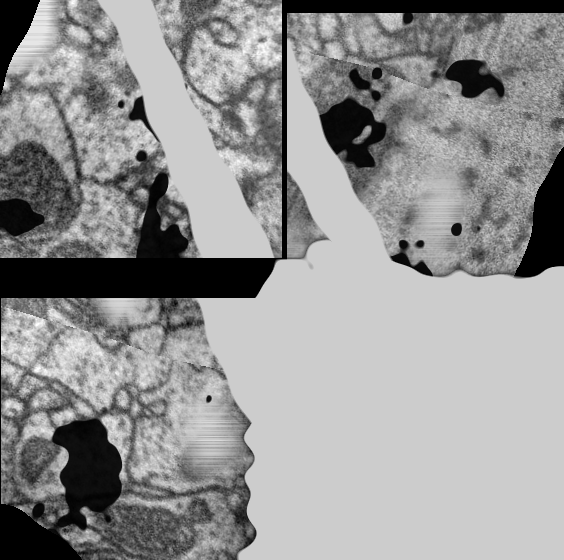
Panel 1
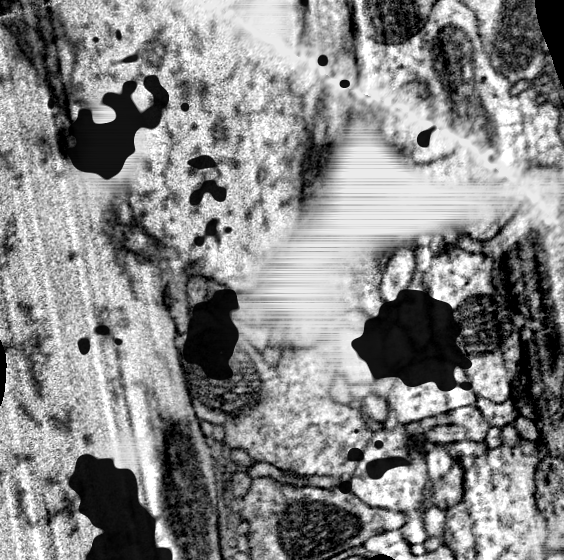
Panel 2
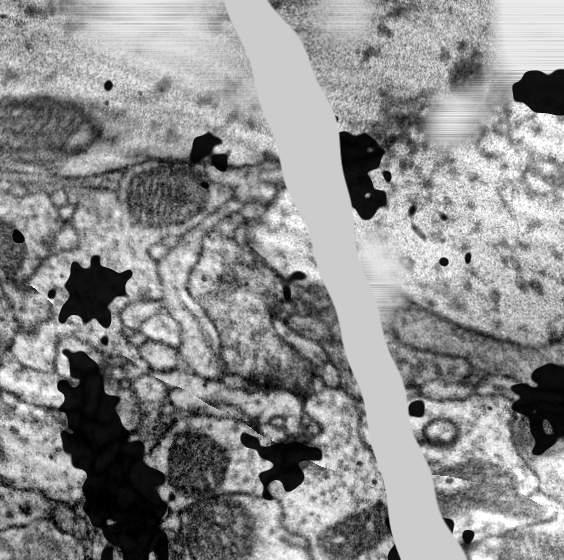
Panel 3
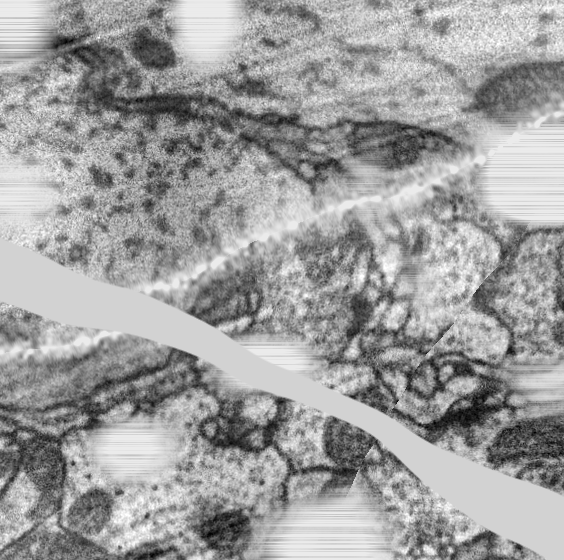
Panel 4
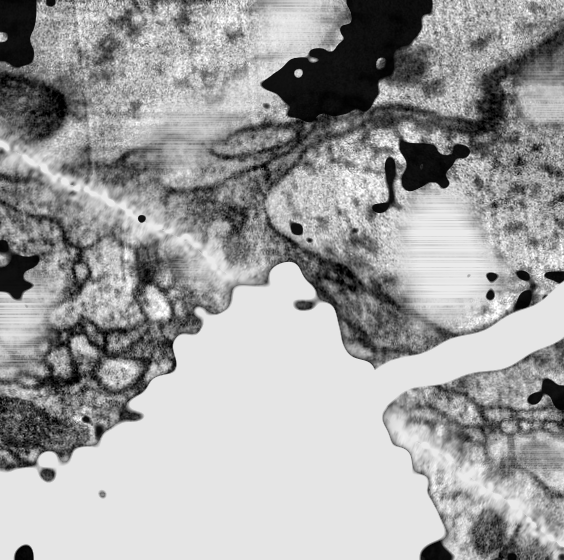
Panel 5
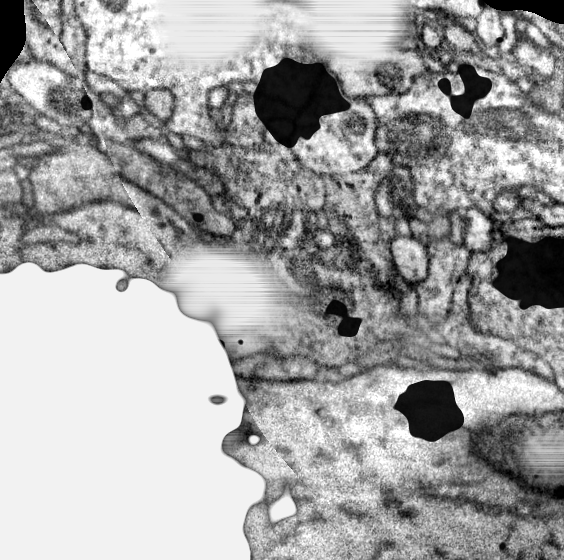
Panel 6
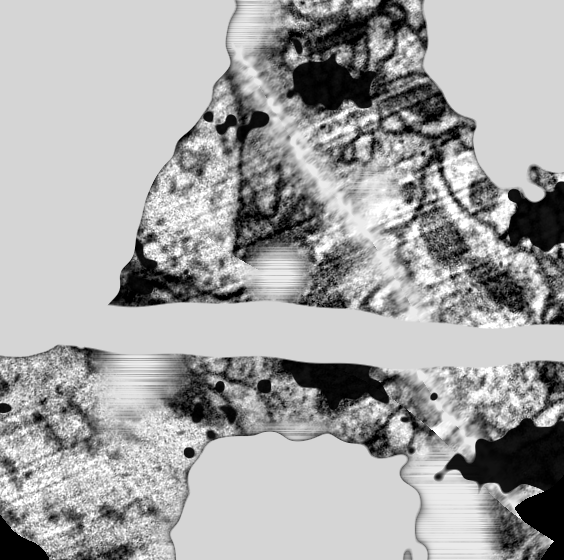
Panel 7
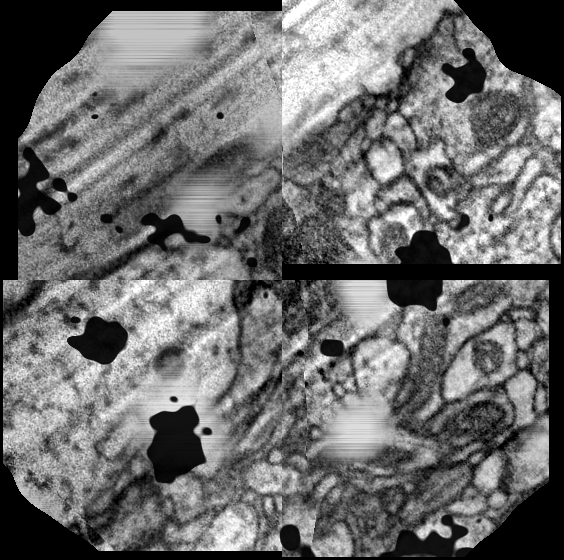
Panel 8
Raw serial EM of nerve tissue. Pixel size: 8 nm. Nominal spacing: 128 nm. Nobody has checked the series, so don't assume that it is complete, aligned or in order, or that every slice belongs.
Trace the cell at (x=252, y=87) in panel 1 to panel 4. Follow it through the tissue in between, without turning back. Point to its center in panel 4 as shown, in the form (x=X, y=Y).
(x=116, y=415)

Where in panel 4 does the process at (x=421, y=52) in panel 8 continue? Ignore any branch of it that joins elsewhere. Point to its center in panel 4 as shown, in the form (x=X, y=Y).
(x=527, y=298)

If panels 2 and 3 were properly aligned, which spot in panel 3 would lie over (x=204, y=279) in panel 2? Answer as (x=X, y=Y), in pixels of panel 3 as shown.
(x=265, y=198)

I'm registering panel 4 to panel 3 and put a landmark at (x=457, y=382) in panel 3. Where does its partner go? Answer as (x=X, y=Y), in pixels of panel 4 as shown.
(x=115, y=403)

